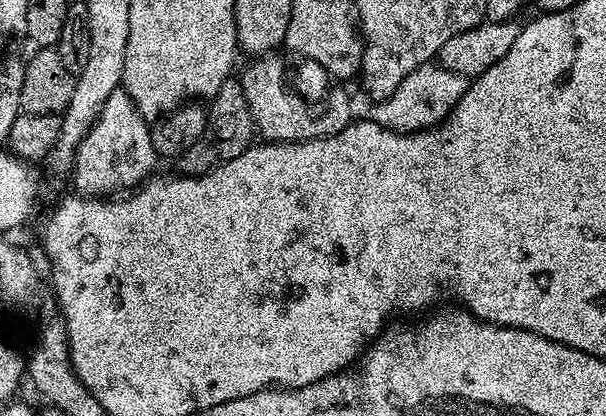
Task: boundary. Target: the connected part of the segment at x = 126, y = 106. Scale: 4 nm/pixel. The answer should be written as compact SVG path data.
M113 92L99 108L93 124L74 152L72 177L78 187L75 189L87 198L125 193L139 187L155 171L153 168L157 160L160 160L160 153L152 146L147 117L138 113L127 92Z

